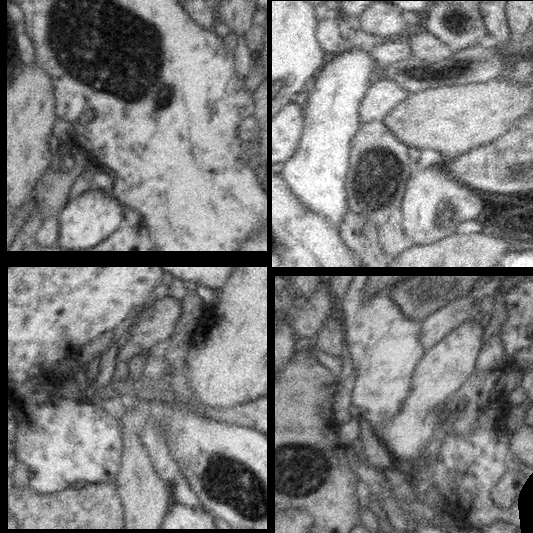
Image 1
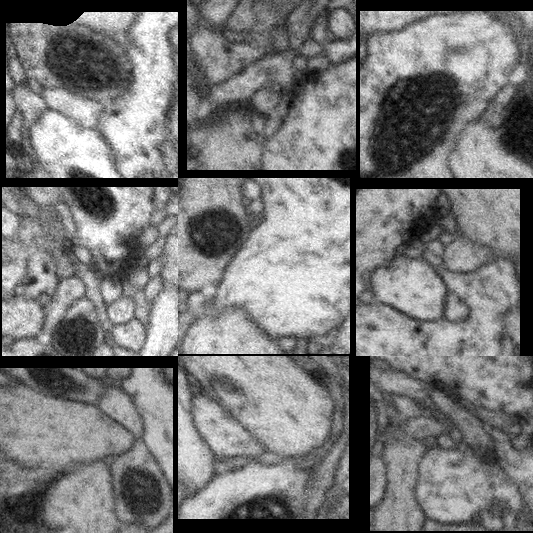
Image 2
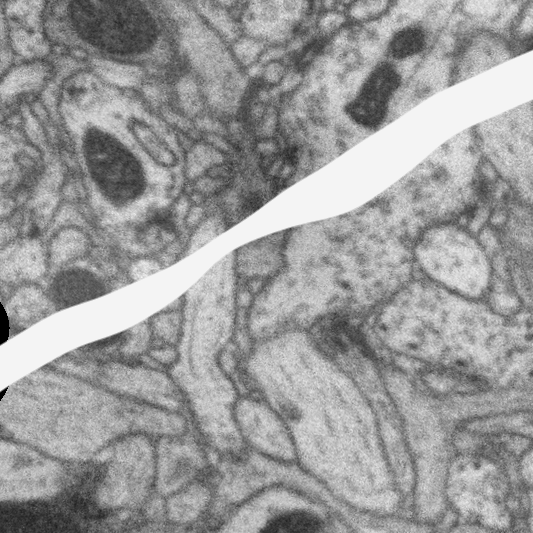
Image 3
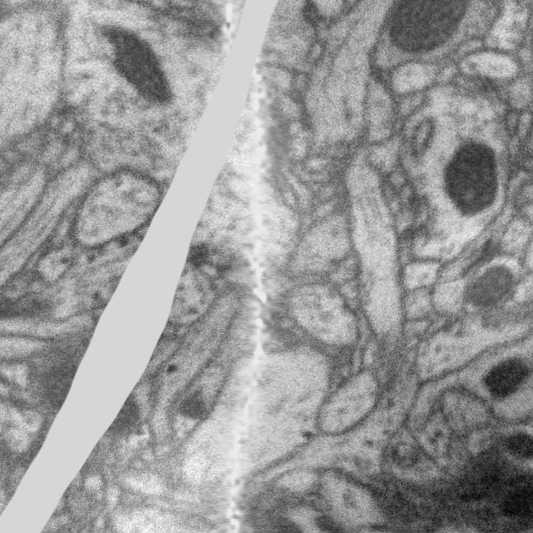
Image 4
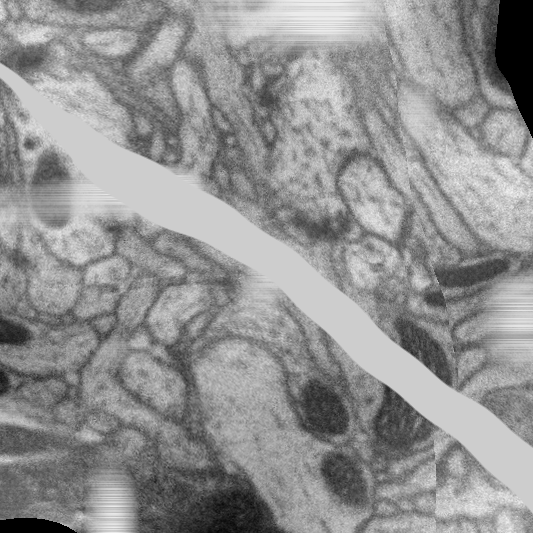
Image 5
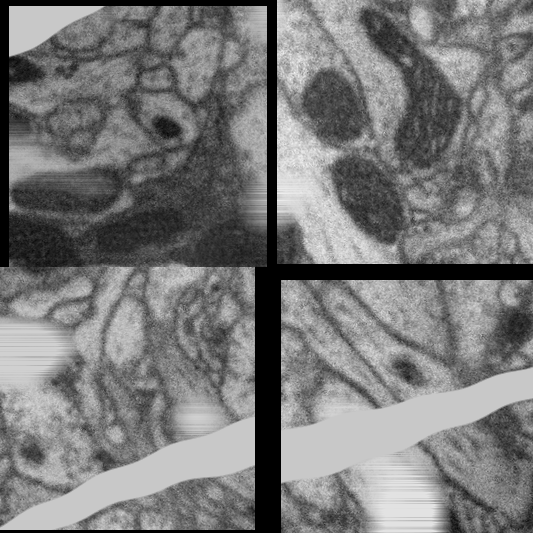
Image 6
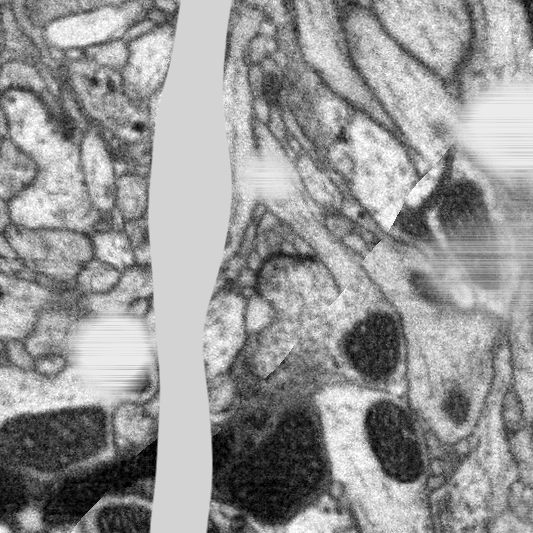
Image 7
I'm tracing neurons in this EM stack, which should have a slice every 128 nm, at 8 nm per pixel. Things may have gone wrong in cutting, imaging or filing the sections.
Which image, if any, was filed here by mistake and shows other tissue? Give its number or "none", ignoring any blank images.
none

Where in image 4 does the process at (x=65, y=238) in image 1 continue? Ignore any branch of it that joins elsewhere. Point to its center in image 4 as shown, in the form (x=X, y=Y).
(x=119, y=207)

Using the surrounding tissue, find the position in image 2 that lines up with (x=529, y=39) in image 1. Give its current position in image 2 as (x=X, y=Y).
(x=14, y=350)

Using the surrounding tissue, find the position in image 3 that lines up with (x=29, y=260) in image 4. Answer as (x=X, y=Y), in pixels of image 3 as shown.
(x=527, y=303)

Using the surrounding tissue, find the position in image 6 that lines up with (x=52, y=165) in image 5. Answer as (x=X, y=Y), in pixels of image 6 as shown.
(x=31, y=411)

